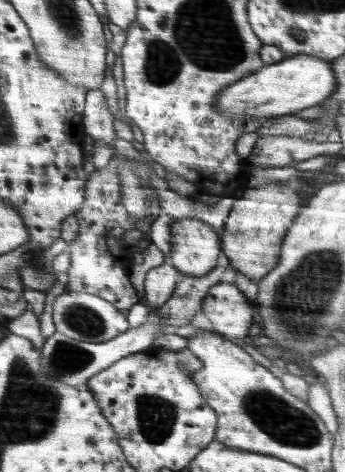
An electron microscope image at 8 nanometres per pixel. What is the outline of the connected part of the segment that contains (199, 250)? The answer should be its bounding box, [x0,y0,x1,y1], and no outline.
[170,218,220,276]

